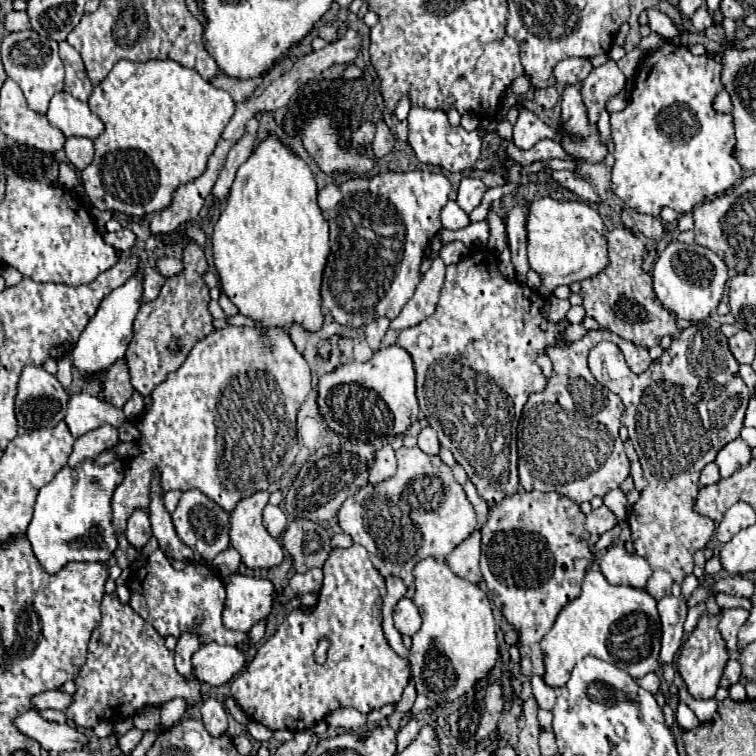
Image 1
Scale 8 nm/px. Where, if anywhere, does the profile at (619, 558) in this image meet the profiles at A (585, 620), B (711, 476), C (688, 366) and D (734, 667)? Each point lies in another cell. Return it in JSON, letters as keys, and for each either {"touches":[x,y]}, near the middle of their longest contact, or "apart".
{"A":{"touches":[619,584]},"B":"apart","C":{"touches":[648,565]},"D":"apart"}

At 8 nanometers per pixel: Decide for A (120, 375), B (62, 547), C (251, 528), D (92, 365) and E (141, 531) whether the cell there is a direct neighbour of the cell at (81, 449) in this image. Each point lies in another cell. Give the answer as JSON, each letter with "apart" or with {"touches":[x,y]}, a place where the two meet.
{"A":"apart","B":{"touches":[79,465]},"C":"apart","D":"apart","E":"apart"}

